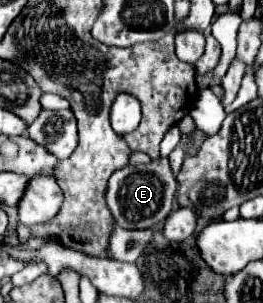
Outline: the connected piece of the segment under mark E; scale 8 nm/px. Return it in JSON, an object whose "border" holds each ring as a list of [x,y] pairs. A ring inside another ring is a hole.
{"border":[[[166,157],[154,159],[146,165],[126,165],[112,173],[106,189],[106,205],[114,221],[124,229],[152,229],[162,223],[172,211],[176,193],[176,177]]]}

